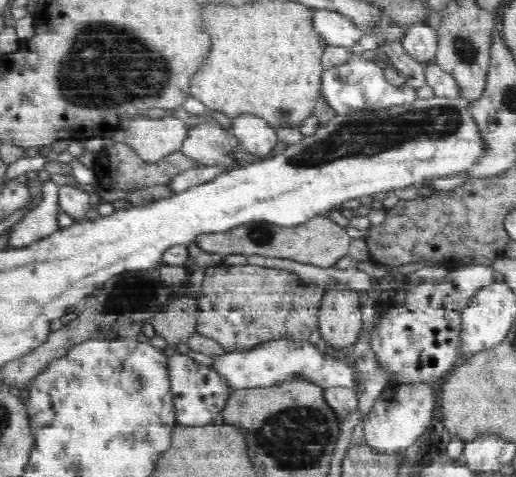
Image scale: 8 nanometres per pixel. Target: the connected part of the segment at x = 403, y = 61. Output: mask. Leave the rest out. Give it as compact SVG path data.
M388 41L380 46L381 51L391 58L390 65L394 66L406 78L406 85L417 90L426 85L426 63L417 63L415 58L405 51L400 42Z

